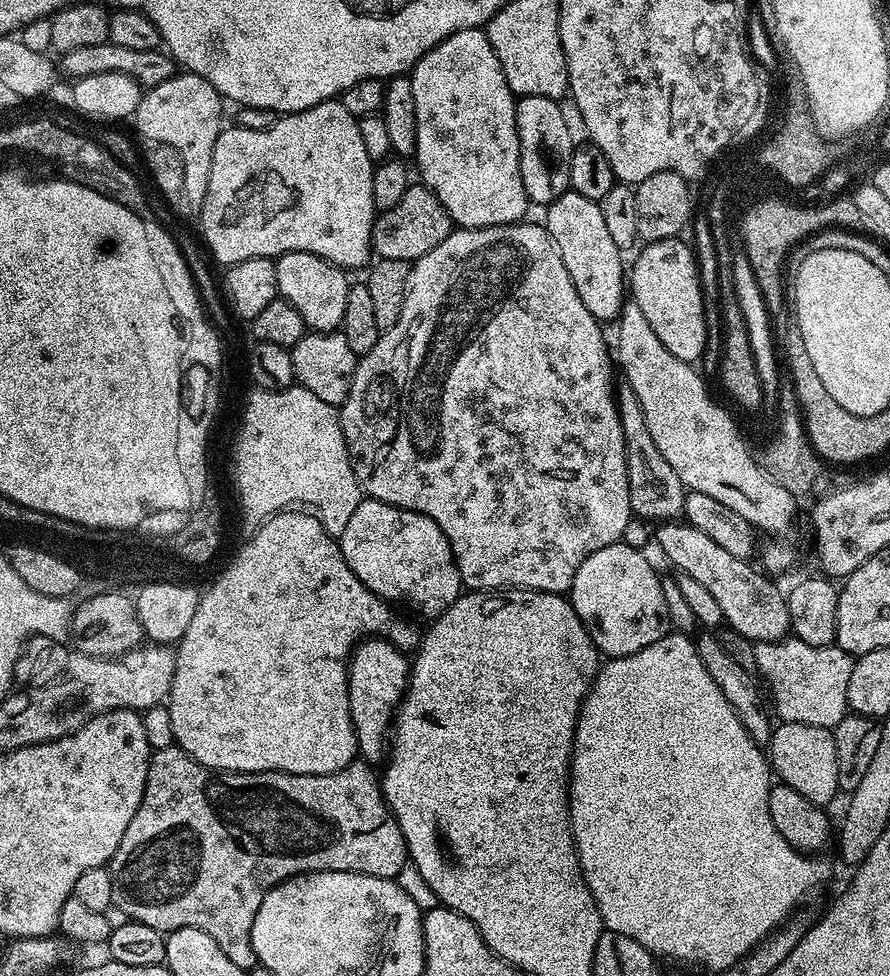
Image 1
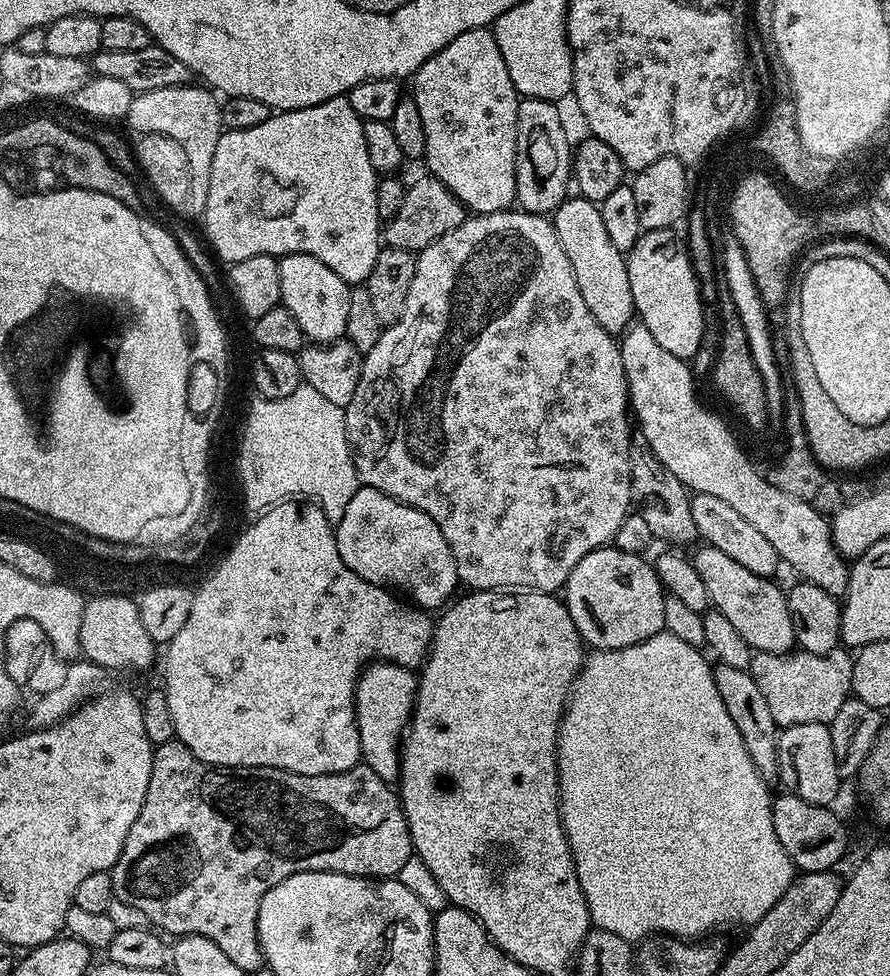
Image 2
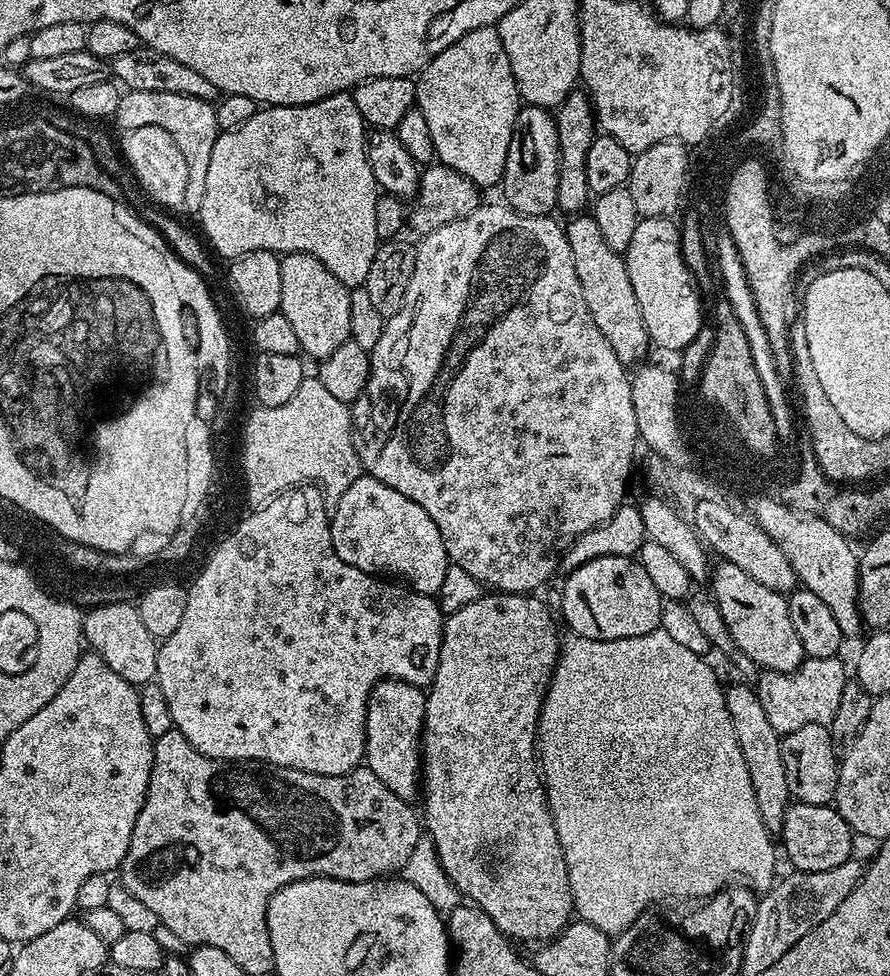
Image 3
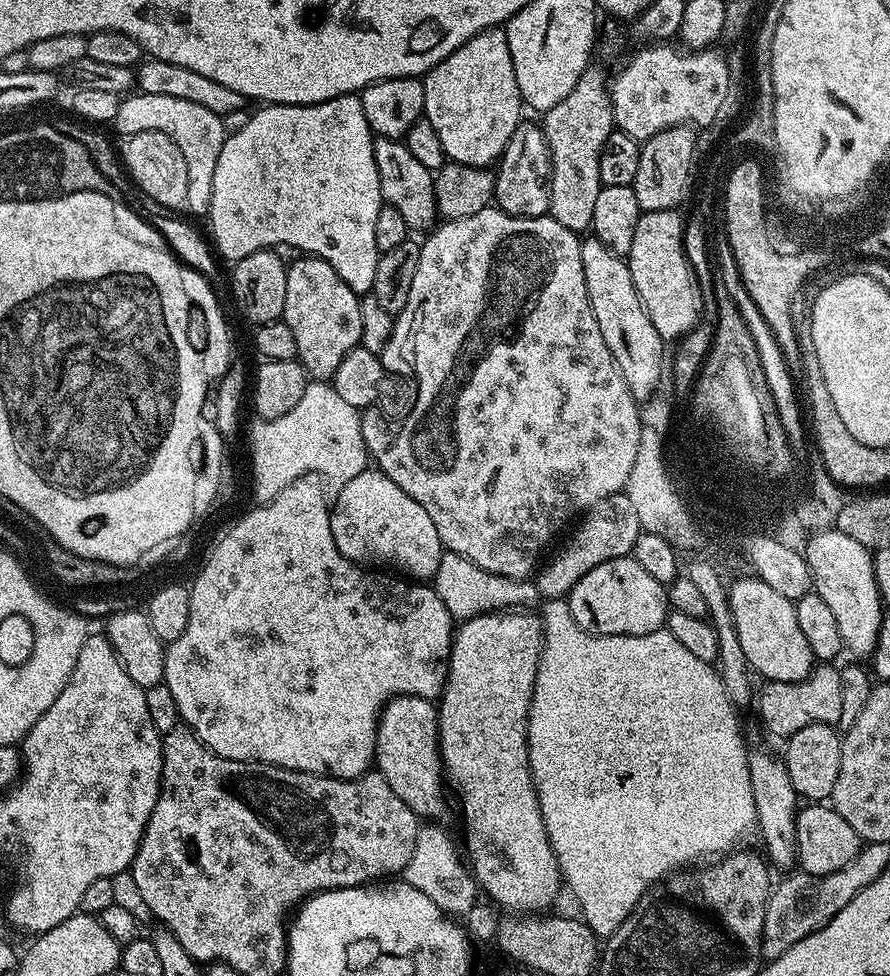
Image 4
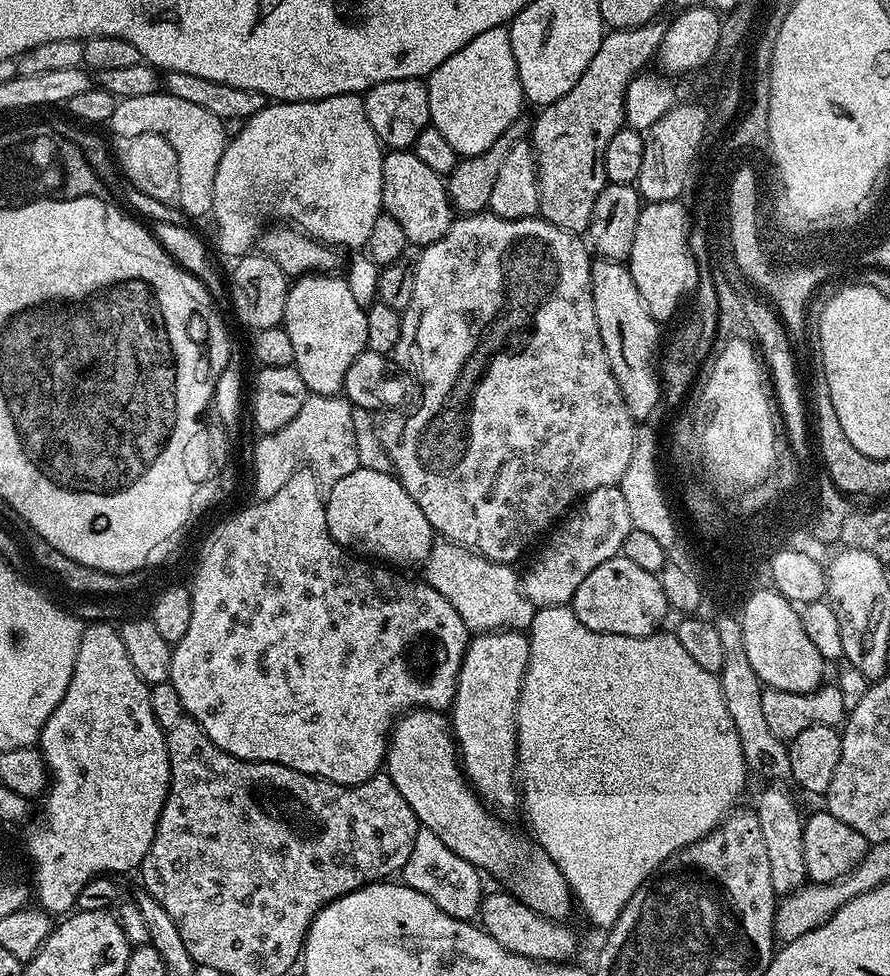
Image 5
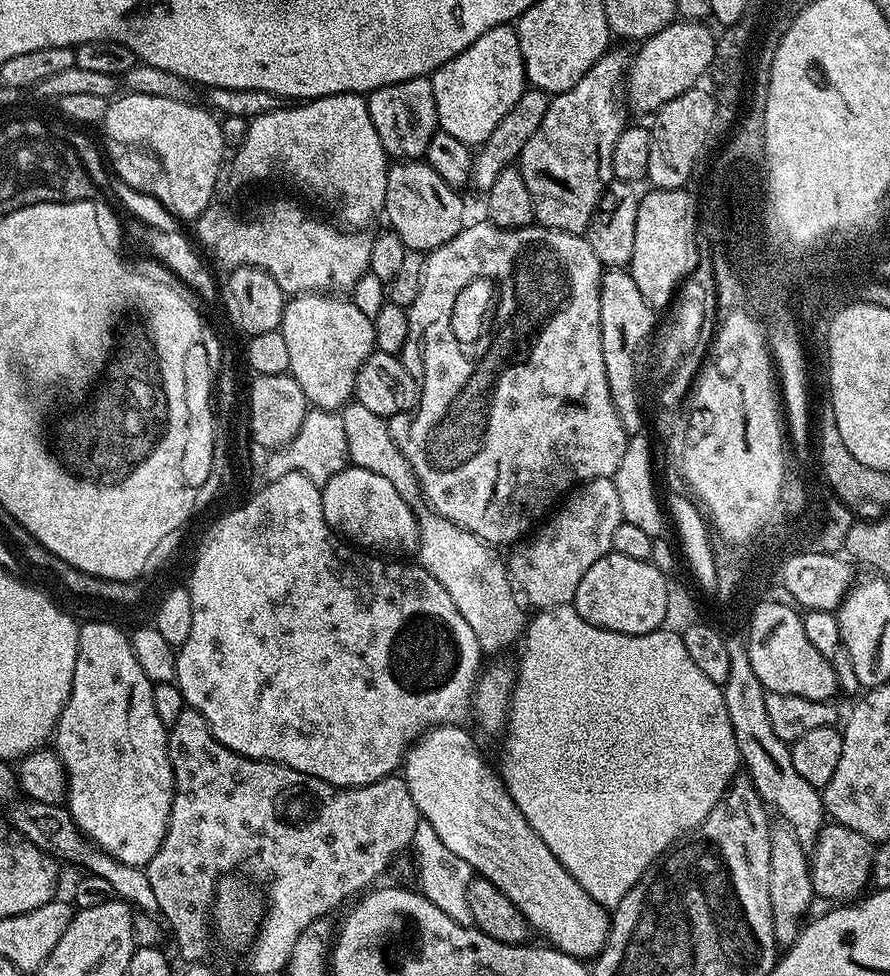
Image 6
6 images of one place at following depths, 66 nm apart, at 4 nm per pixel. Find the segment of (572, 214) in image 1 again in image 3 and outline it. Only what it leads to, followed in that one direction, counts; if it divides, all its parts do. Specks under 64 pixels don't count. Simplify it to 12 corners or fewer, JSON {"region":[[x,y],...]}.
{"region":[[591,214],[566,231],[586,310],[639,365],[650,341],[626,274]]}

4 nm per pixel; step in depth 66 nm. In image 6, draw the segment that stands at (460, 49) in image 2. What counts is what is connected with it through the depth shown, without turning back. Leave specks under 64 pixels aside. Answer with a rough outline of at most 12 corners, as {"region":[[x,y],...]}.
{"region":[[512,24],[431,77],[439,131],[479,146],[526,91]]}

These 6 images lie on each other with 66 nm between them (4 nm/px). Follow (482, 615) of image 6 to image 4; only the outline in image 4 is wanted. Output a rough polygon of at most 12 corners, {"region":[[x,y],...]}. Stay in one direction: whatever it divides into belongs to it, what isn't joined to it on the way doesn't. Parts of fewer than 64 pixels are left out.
{"region":[[450,551],[434,587],[452,619],[532,610],[531,583],[484,572]]}

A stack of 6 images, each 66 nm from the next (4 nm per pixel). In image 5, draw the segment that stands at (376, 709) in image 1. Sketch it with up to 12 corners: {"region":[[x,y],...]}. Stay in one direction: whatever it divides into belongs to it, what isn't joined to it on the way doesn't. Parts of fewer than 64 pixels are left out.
{"region":[[449,717],[392,725],[386,775],[458,858],[569,919],[561,865],[468,783]]}

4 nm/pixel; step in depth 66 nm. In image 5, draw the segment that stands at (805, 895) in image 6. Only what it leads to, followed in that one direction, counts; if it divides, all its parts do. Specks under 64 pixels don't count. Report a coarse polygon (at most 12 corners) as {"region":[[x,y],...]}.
{"region":[[772,782],[754,803],[777,897],[808,880],[805,817]]}

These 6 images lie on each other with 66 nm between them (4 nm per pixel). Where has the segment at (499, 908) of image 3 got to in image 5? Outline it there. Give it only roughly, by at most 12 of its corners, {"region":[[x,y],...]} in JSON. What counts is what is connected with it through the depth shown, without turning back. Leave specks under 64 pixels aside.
{"region":[[523,631],[473,635],[450,727],[468,783],[518,804]]}

